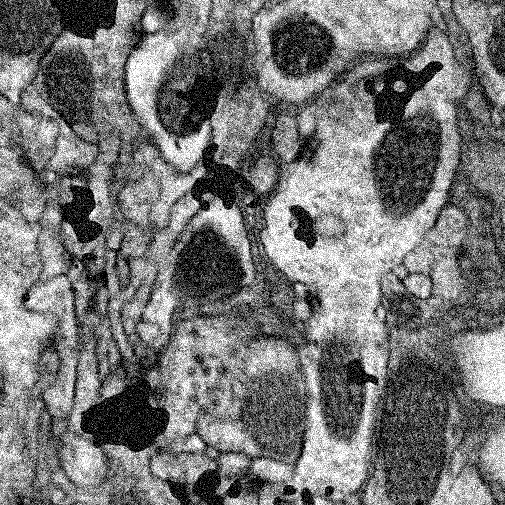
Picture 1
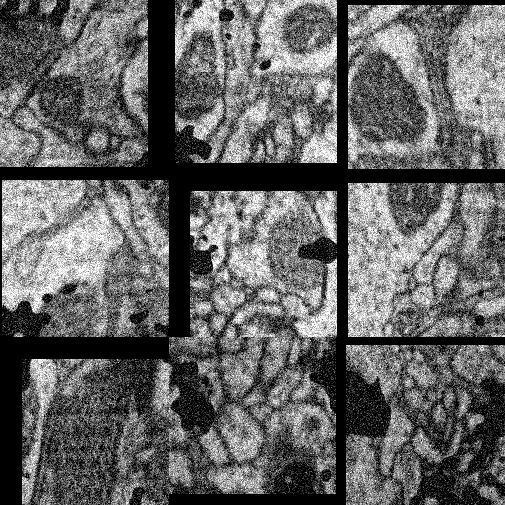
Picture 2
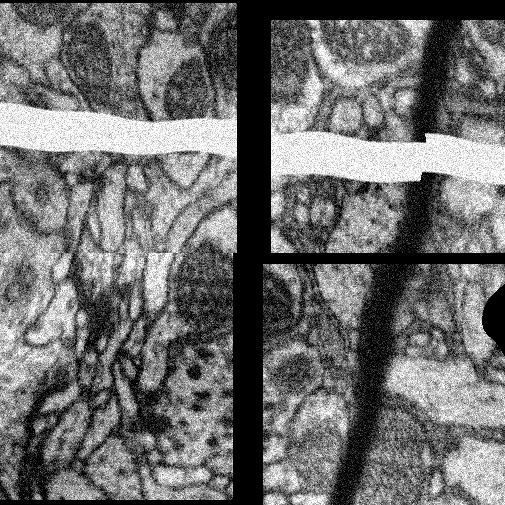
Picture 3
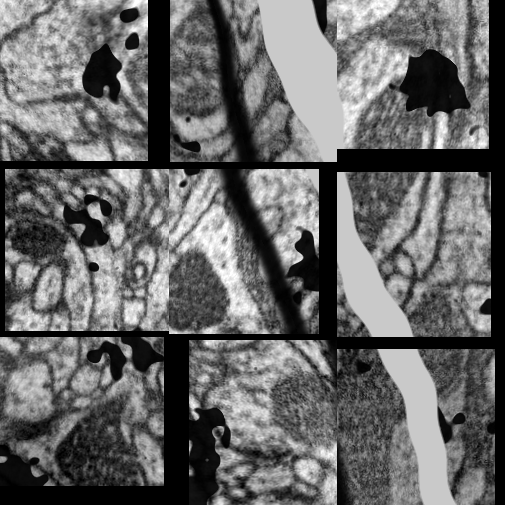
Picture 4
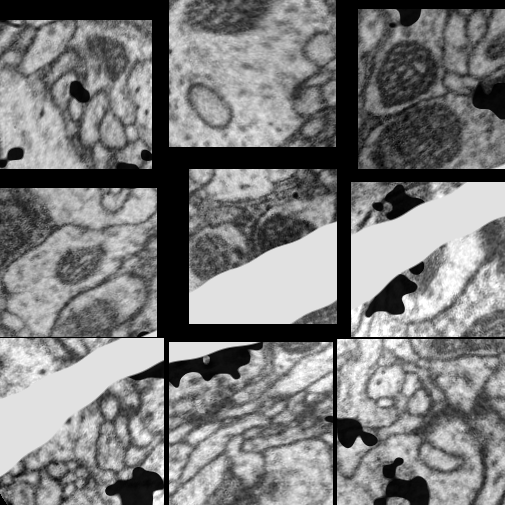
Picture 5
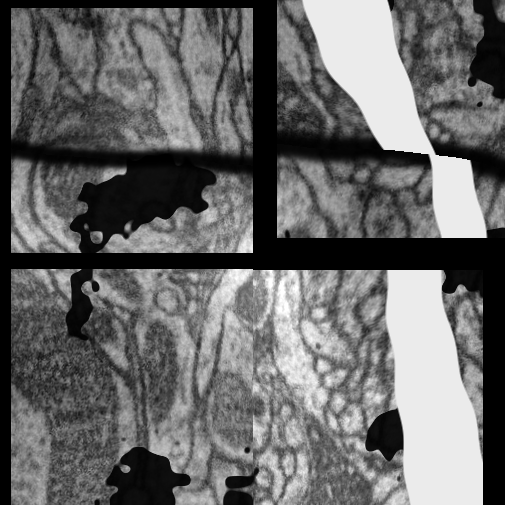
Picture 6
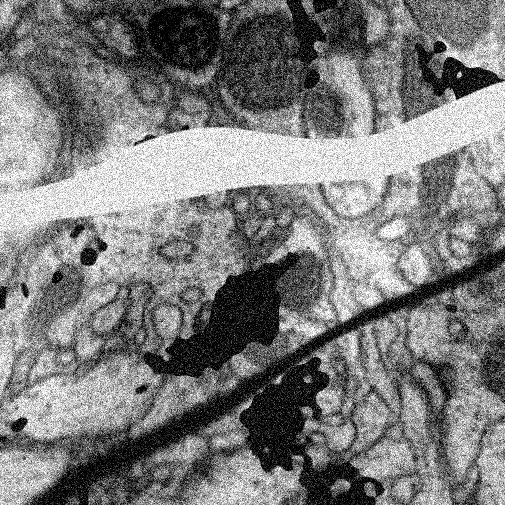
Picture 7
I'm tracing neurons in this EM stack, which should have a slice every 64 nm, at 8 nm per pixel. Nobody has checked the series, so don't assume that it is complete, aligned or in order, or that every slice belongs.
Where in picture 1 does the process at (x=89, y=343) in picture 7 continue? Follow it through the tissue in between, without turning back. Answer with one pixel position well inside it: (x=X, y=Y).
(x=449, y=282)

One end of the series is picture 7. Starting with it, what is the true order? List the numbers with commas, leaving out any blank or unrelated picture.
7, 5, 3, 1, 2, 4, 6

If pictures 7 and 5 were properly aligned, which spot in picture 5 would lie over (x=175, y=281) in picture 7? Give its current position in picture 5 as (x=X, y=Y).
(x=177, y=132)

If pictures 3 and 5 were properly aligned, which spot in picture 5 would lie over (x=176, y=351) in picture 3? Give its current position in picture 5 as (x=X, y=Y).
(x=257, y=372)

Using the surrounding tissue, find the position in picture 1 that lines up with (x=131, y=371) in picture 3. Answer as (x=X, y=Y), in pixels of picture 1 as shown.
(x=133, y=334)

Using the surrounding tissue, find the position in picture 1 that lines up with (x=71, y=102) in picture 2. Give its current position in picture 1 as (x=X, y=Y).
(x=77, y=88)

